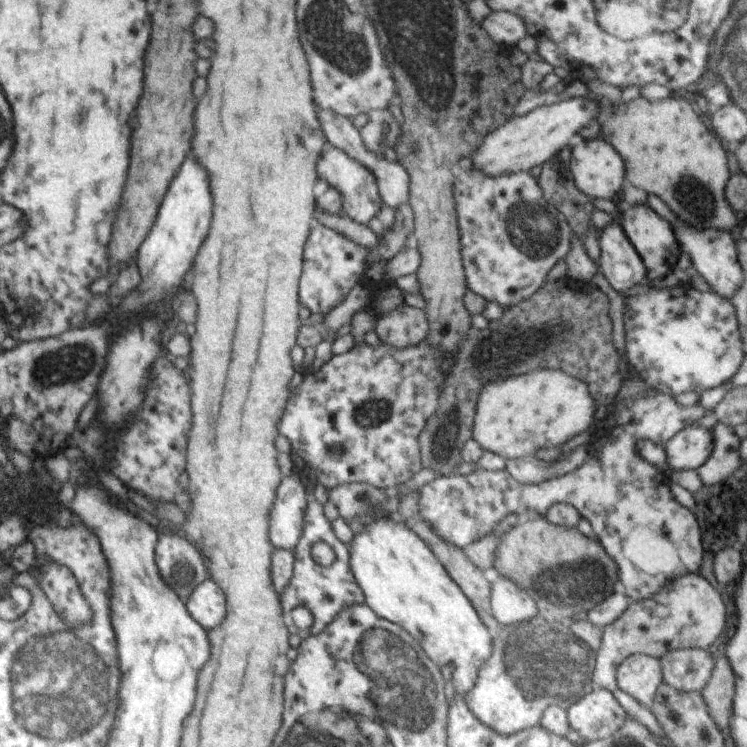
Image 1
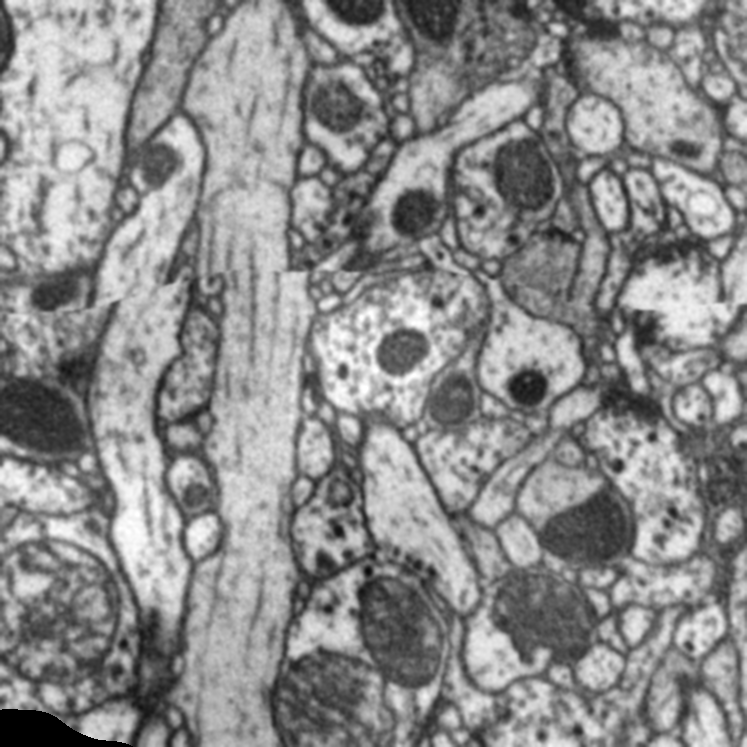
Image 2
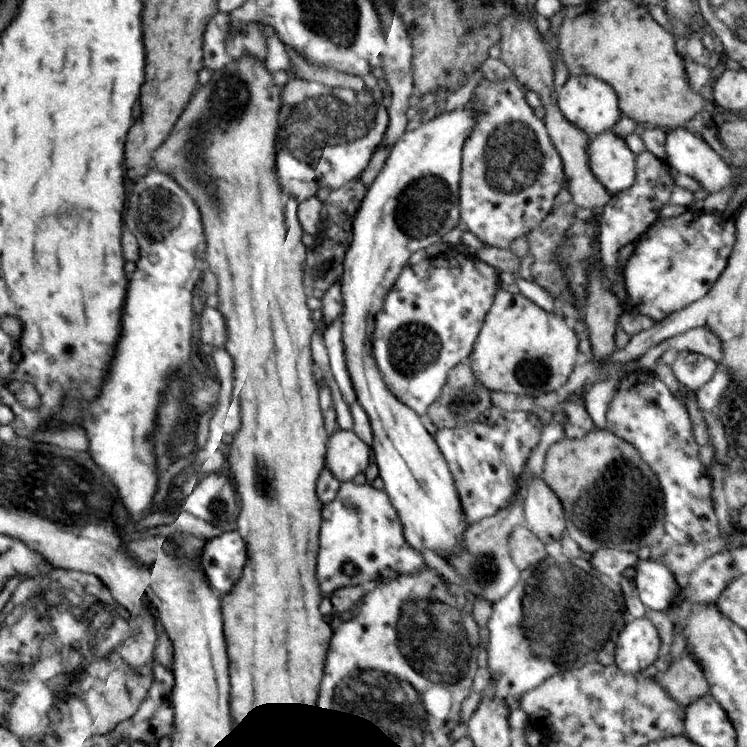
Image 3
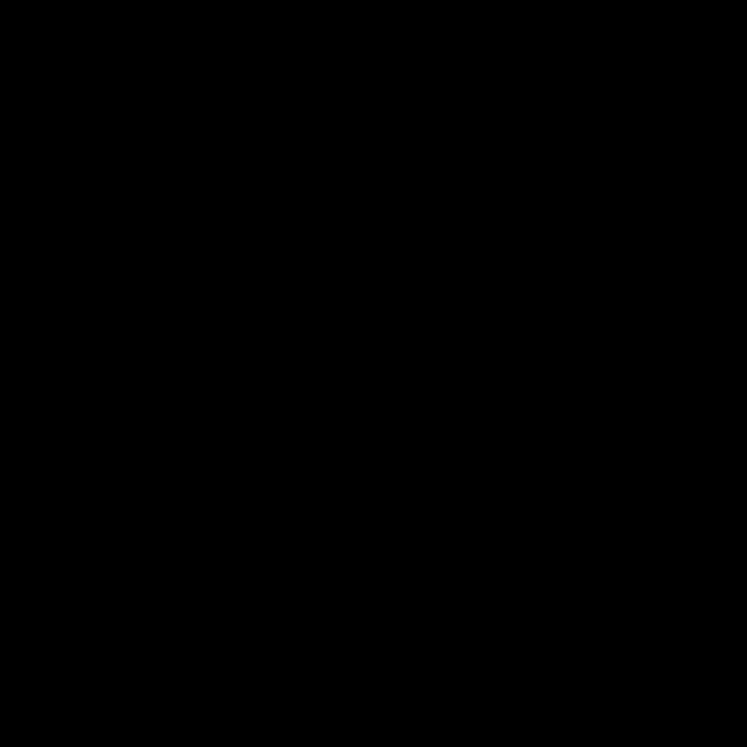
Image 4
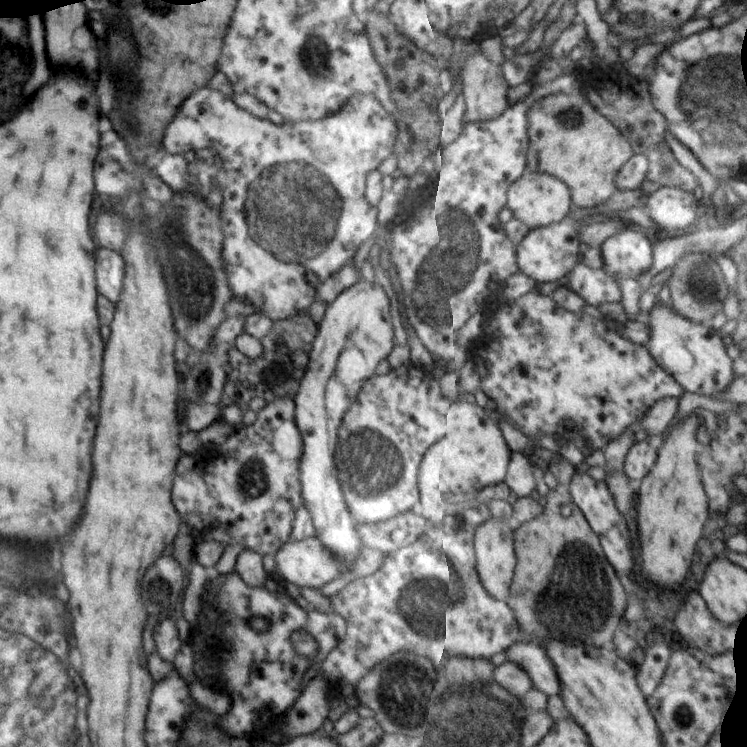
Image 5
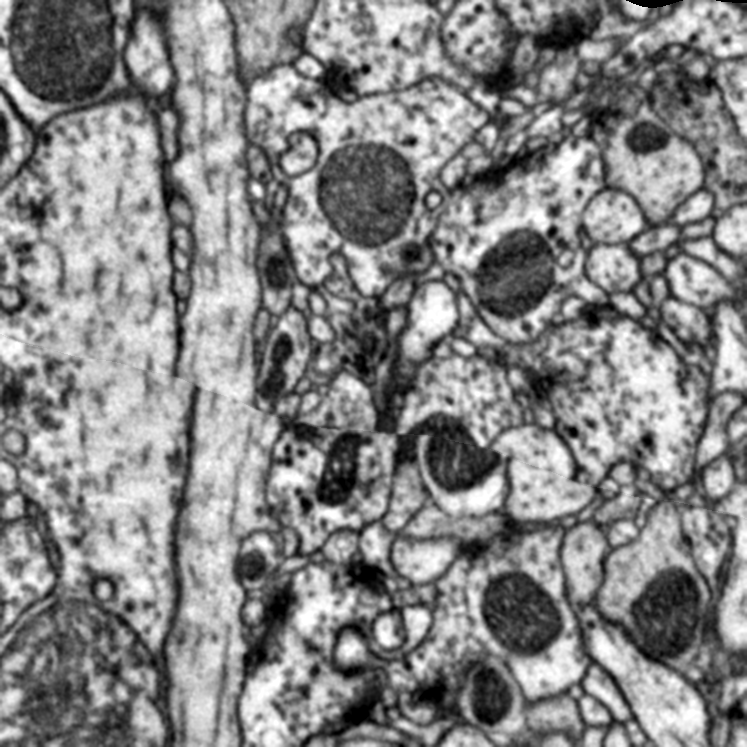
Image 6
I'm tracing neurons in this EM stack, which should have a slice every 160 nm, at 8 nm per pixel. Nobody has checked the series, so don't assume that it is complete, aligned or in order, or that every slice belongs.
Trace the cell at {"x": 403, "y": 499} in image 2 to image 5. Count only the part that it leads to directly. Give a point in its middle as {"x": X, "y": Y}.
{"x": 355, "y": 333}

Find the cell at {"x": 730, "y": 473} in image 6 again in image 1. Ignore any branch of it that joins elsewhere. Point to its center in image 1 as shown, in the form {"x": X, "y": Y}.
{"x": 689, "y": 450}

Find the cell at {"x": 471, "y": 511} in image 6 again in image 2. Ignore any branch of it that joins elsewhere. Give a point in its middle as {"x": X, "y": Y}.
{"x": 380, "y": 354}

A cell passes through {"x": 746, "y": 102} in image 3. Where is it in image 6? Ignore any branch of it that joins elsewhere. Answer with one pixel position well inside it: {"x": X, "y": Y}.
{"x": 739, "y": 232}

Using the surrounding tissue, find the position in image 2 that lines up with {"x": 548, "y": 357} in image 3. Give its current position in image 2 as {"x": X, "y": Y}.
{"x": 548, "y": 374}

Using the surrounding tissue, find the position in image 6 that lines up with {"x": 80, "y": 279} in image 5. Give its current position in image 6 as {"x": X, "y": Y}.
{"x": 150, "y": 254}

